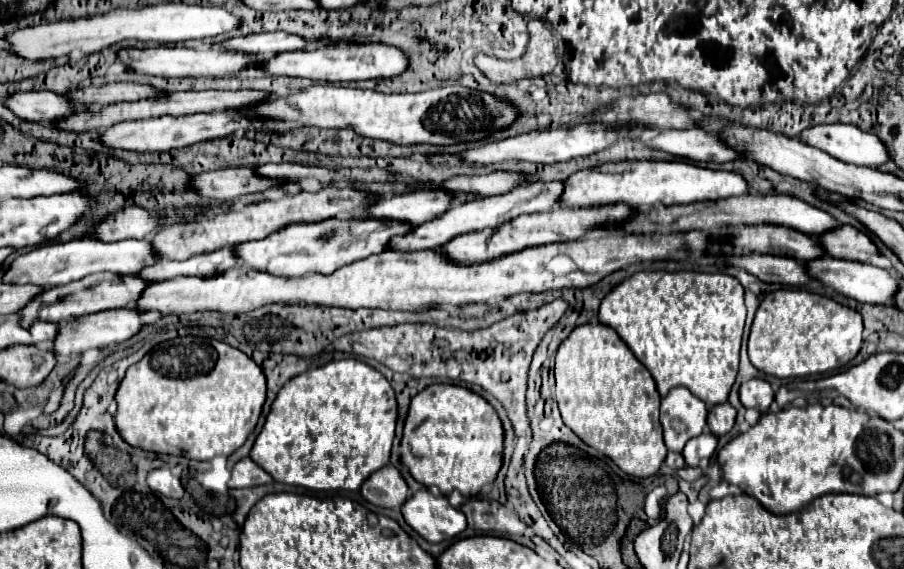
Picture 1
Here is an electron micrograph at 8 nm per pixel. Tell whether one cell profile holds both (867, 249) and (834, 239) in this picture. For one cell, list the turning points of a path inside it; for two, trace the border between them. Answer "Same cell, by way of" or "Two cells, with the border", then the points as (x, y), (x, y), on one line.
Same cell, by way of (851, 242)

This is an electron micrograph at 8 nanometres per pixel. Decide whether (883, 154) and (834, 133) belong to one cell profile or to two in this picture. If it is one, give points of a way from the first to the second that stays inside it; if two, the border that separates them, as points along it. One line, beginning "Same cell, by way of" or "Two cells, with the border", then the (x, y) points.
Same cell, by way of (859, 150)

